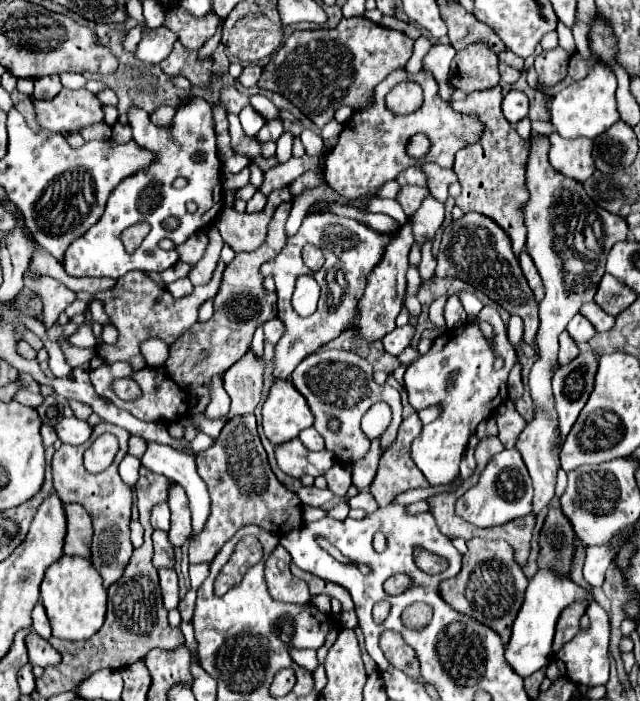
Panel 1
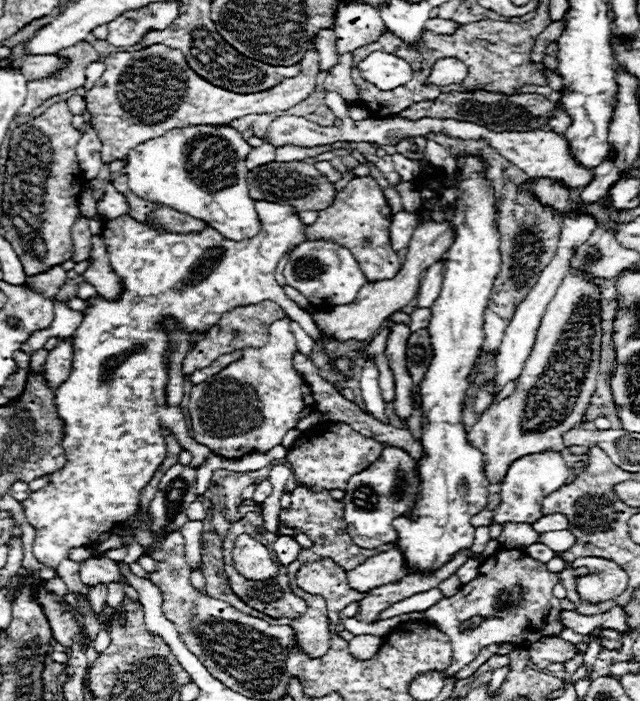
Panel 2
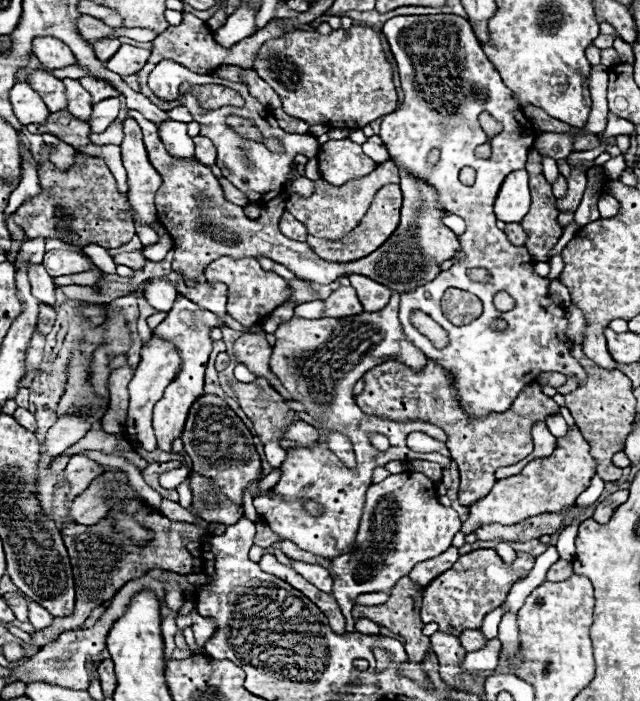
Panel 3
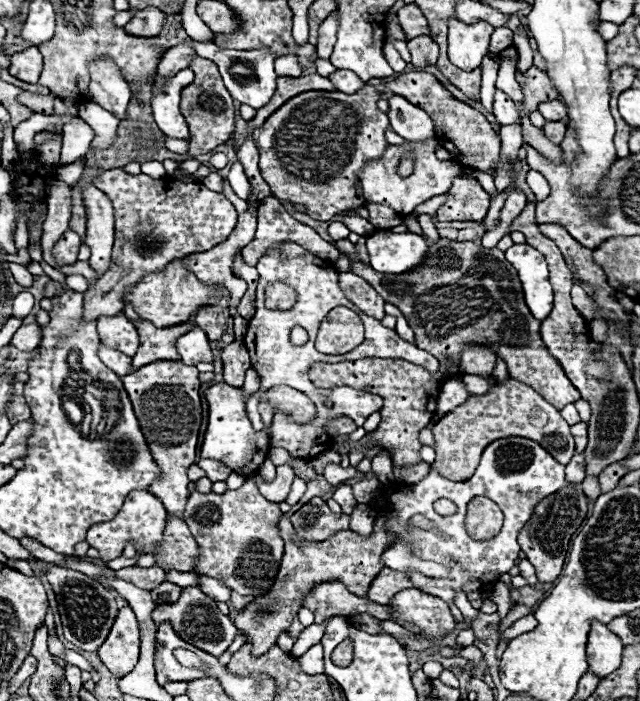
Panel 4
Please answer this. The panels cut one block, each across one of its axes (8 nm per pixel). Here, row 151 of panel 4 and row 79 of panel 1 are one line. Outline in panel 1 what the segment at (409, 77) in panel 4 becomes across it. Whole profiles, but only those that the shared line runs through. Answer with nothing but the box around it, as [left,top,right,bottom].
[448,42,500,92]

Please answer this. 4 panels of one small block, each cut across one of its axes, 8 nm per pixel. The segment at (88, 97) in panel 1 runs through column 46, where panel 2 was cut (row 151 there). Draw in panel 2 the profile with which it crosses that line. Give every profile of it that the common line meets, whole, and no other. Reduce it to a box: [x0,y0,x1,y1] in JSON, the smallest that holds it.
[86,38,320,164]

